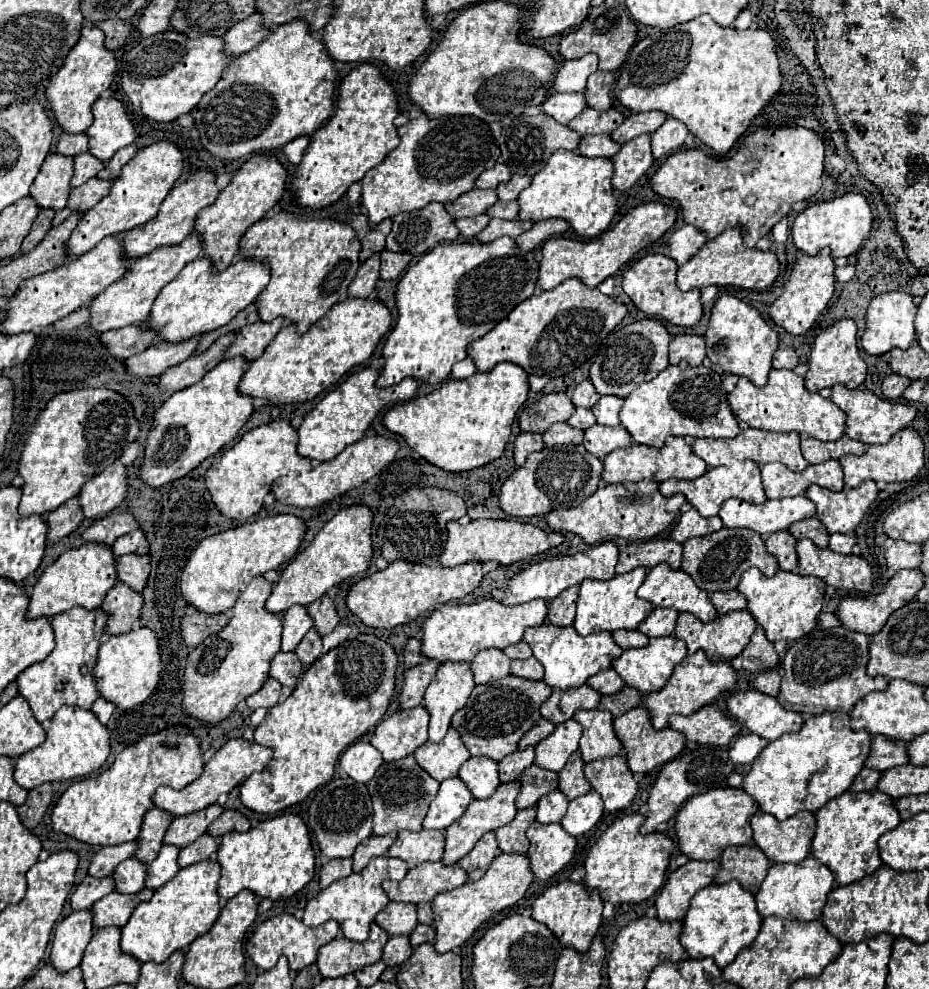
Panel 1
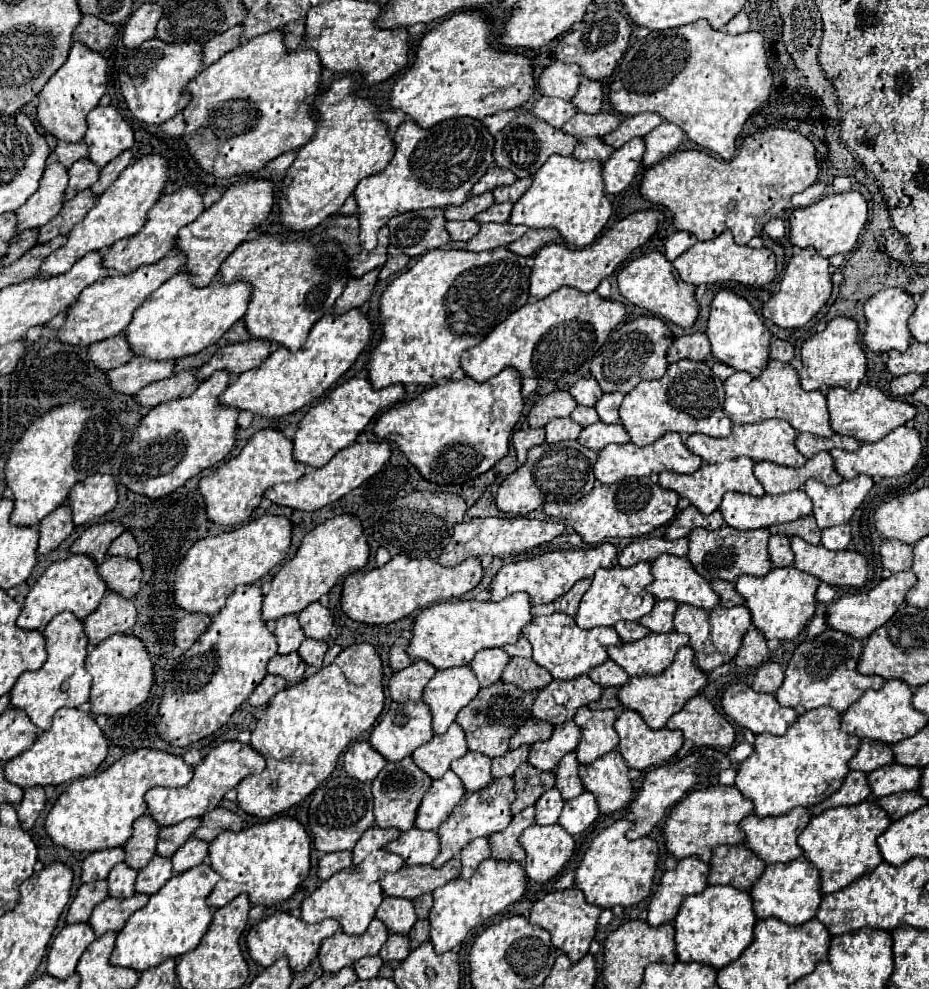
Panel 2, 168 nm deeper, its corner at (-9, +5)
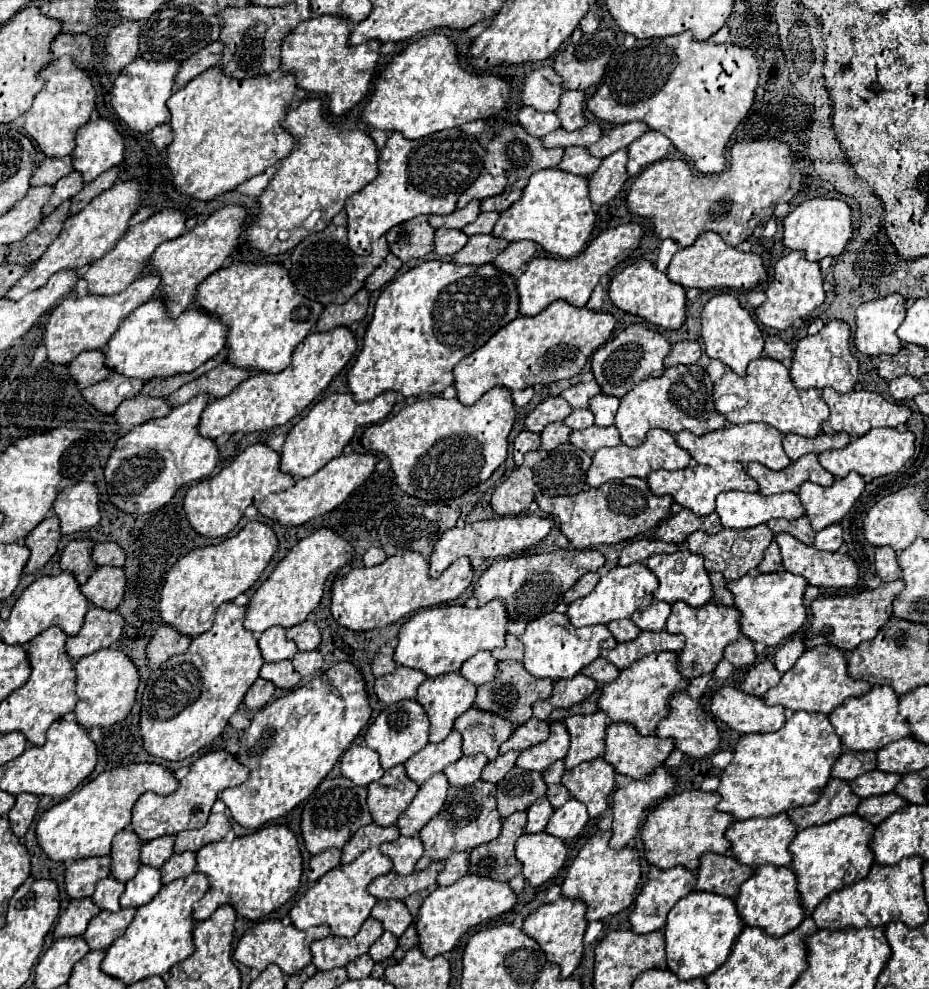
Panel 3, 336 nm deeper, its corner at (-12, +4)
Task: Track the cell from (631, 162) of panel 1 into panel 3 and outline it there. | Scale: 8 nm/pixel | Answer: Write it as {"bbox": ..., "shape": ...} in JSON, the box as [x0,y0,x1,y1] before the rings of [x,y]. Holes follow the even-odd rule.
{"bbox":[590,149,628,205],"shape":[[[620,149],[602,161],[598,171],[590,177],[592,203],[604,205],[618,195],[618,191],[622,189],[622,185],[628,179],[626,163],[628,163],[628,151],[626,149]]]}

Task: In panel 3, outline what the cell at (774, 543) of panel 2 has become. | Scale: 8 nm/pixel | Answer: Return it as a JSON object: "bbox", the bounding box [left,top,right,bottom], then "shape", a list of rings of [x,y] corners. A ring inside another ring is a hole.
{"bbox":[758,541,782,573],"shape":[[[772,541],[770,547],[766,549],[764,553],[764,559],[758,567],[760,573],[774,573],[774,571],[780,571],[782,569],[782,559],[780,559],[780,547],[776,547],[776,543]]]}

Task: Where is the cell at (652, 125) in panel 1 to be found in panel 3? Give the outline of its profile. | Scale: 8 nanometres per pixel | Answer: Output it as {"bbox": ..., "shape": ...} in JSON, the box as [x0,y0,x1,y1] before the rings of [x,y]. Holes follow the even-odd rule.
{"bbox":[588,121,650,157],"shape":[[[632,121],[632,123],[624,123],[624,125],[616,125],[610,131],[606,131],[600,141],[596,141],[594,145],[588,147],[588,151],[596,157],[608,157],[614,151],[628,147],[632,141],[636,141],[638,137],[642,137],[650,127],[646,123],[640,121]]]}

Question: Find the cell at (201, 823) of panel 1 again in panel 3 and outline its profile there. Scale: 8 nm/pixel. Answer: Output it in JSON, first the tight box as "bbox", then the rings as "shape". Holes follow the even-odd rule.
{"bbox":[140,835,176,869],"shape":[[[166,835],[166,837],[144,843],[142,853],[140,853],[140,861],[144,865],[152,865],[152,867],[160,869],[174,853],[174,839],[176,839],[174,835]]]}

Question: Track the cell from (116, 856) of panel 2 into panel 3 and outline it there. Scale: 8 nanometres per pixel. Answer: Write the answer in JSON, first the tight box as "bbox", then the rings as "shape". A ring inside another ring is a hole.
{"bbox":[66,857,112,899],"shape":[[[88,857],[74,861],[66,869],[66,893],[70,899],[90,897],[96,889],[96,883],[110,875],[112,859],[110,857]]]}

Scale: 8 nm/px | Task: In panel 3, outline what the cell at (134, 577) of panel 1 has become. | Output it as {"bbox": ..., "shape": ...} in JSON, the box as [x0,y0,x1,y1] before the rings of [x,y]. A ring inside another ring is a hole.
{"bbox":[82,567,126,609],"shape":[[[98,567],[82,587],[88,601],[104,609],[116,609],[124,601],[124,591],[126,575],[122,567]]]}

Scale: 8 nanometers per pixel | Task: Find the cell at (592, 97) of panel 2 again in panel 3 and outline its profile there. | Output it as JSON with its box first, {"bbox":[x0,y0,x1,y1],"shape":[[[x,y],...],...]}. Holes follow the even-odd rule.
{"bbox":[556,91,586,131],"shape":[[[564,91],[562,99],[560,99],[560,107],[556,109],[562,127],[566,131],[574,131],[586,125],[586,93],[584,91]]]}

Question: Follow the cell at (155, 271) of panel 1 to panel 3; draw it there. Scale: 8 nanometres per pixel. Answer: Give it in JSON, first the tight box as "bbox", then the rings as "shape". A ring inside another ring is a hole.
{"bbox":[42,273,160,363],"shape":[[[146,273],[144,277],[136,279],[128,289],[116,295],[68,295],[68,299],[64,299],[58,307],[52,309],[50,319],[44,325],[46,331],[42,343],[48,349],[48,359],[54,363],[70,363],[72,359],[76,359],[76,355],[80,355],[86,349],[102,349],[108,343],[108,339],[116,333],[120,323],[130,315],[130,311],[150,301],[160,289],[160,285],[160,275]]]}

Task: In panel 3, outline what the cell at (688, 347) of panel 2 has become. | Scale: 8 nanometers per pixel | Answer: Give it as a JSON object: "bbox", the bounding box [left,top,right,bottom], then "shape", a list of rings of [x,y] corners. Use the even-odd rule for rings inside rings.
{"bbox":[664,341,702,367],"shape":[[[682,341],[682,343],[676,343],[670,351],[670,355],[664,359],[664,365],[666,367],[672,367],[672,365],[678,365],[678,363],[684,363],[684,365],[692,365],[700,359],[702,355],[702,349],[698,345],[698,341]]]}

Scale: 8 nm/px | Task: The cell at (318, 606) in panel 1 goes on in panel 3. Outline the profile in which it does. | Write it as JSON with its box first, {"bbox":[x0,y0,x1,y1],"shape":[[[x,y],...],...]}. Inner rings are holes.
{"bbox":[288,619,322,651],"shape":[[[306,619],[304,623],[298,623],[296,627],[288,629],[288,639],[296,641],[300,651],[312,651],[320,645],[322,635],[320,635],[320,627],[316,625],[314,619]]]}

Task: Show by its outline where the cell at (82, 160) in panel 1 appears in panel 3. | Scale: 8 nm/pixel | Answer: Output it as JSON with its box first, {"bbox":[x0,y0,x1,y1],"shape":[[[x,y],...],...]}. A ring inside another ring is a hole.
{"bbox":[44,171,84,215],"shape":[[[72,171],[70,175],[62,177],[62,179],[54,185],[54,193],[52,193],[50,201],[48,201],[46,207],[44,207],[44,215],[52,213],[62,201],[76,197],[76,195],[82,191],[82,187],[84,187],[84,181],[82,181],[82,177],[80,177],[80,171]]]}

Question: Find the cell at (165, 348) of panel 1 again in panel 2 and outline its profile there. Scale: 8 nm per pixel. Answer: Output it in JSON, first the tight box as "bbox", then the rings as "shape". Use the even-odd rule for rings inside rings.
{"bbox":[107,358,173,394],"shape":[[[133,358],[131,362],[107,372],[109,386],[117,394],[137,394],[151,382],[171,376],[173,362],[145,362],[145,358]]]}

